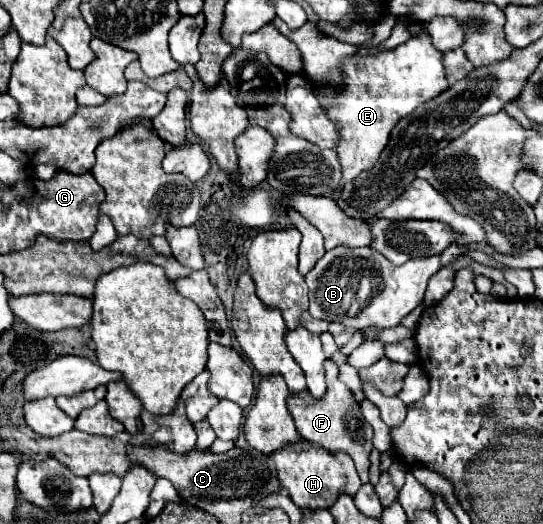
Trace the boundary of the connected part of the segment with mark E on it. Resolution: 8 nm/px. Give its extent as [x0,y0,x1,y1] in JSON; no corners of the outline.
[324,34,448,186]

